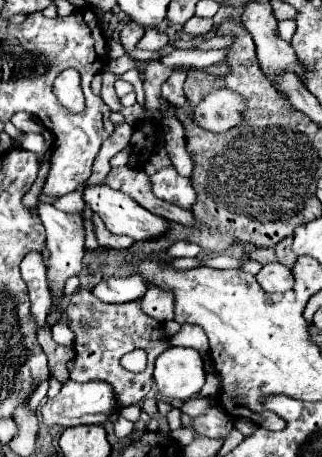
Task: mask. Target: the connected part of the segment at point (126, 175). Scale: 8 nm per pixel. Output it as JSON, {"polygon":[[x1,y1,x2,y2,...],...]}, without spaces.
{"polygon":[[112,167,110,173,104,179,106,185,112,189,122,189,128,197,132,197,140,207,148,209,154,215,160,215,164,219,176,221,184,227,192,227,196,223,196,217,190,209,178,207,174,203,162,201,152,193,150,177,142,169,130,169,130,167]]}

